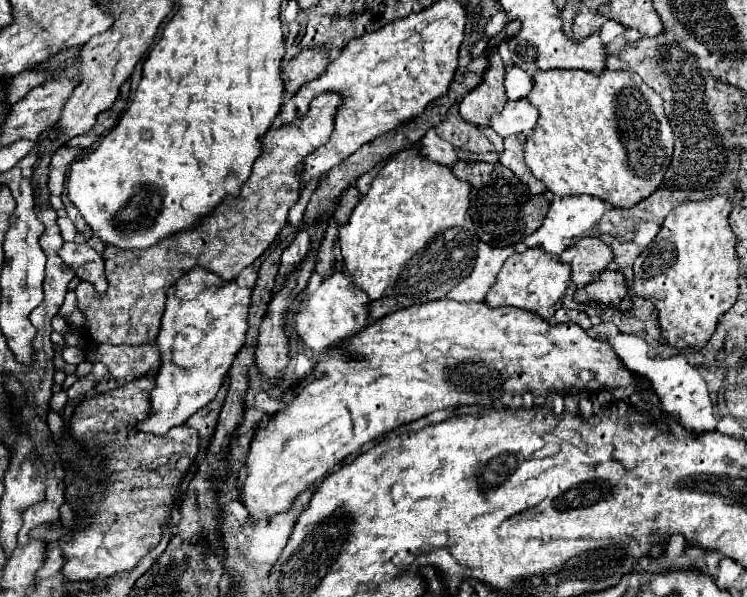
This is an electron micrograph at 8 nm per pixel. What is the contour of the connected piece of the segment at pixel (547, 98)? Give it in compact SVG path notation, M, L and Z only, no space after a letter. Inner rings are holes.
M578 69L546 71L546 73L540 73L540 75L534 75L534 89L528 95L528 99L532 101L534 107L538 107L540 119L536 123L532 139L526 141L526 151L524 151L526 153L526 163L532 171L532 175L536 179L540 179L546 185L546 189L552 191L554 195L560 195L560 197L564 197L564 195L592 195L592 197L600 197L602 201L610 203L612 207L630 209L636 203L650 197L658 189L658 185L662 183L664 173L666 173L666 169L670 165L670 159L672 159L672 151L674 151L674 133L672 133L670 121L664 113L662 97L654 89L650 89L636 73L632 73L632 71L610 71L610 69L606 69L602 75L592 75L590 71L578 71Z

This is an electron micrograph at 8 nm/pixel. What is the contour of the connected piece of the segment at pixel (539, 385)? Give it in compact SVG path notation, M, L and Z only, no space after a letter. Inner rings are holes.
M438 299L438 301L428 301L424 305L412 305L412 307L406 307L406 309L398 309L396 313L390 313L386 315L384 319L372 323L368 327L368 331L360 331L360 335L356 335L356 339L352 339L352 351L360 351L360 355L364 355L364 359L356 359L356 363L352 363L352 359L344 359L344 355L322 355L318 365L313 370L313 375L306 377L300 385L298 385L298 391L296 391L296 397L292 401L292 405L288 405L284 411L278 411L266 427L258 429L252 443L250 443L250 451L248 451L248 465L246 465L246 479L244 479L244 485L242 485L242 503L244 507L248 509L250 517L252 519L270 519L278 513L284 513L286 509L290 509L290 505L294 503L294 499L300 495L300 491L304 491L306 487L312 487L316 483L316 479L320 479L322 475L326 475L338 461L342 461L344 457L356 453L362 445L366 445L368 441L377 439L390 431L410 423L410 421L416 421L420 417L426 417L430 415L432 411L436 409L446 409L446 407L456 407L456 405L476 405L478 401L484 401L484 399L496 399L496 393L526 393L526 391L532 391L536 395L548 395L550 391L554 389L566 389L570 385L578 385L580 389L604 389L604 387L610 387L610 389L616 389L616 387L628 387L628 385L636 385L638 387L638 393L644 397L644 391L640 389L640 385L634 381L634 377L640 377L642 383L646 383L646 387L654 387L654 393L660 397L660 405L664 411L678 411L678 419L684 427L688 429L694 429L694 433L702 433L706 429L716 429L716 419L712 415L712 401L710 401L710 395L708 395L708 389L706 389L706 383L700 375L698 369L690 367L688 359L678 353L674 357L668 357L668 359L650 359L648 357L648 343L642 339L642 337L636 337L636 335L626 335L626 333L620 333L612 347L610 343L606 341L600 341L600 339L592 339L588 337L576 323L548 323L544 319L540 319L536 313L530 313L530 311L524 311L524 309L516 309L516 307L488 307L486 303L458 303L454 299Z

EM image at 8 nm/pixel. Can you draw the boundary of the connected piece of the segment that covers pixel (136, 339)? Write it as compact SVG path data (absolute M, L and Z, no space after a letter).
M322 93L312 99L304 117L282 127L270 127L262 137L264 153L256 159L240 197L228 197L214 213L204 217L198 227L174 235L146 251L116 251L116 247L106 247L102 255L108 279L104 299L92 291L90 283L80 283L76 287L78 307L88 319L88 341L110 345L154 343L160 331L168 289L176 285L184 271L200 265L224 279L236 279L244 267L252 265L288 223L288 211L300 199L302 191L304 157L328 143L334 131L334 115L342 103L340 99L340 93Z

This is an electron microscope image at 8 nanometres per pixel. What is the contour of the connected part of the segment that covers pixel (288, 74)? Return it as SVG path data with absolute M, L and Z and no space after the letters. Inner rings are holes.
M302 49L300 55L284 63L282 81L286 87L286 97L292 97L304 83L318 79L328 65L328 53L324 49Z

